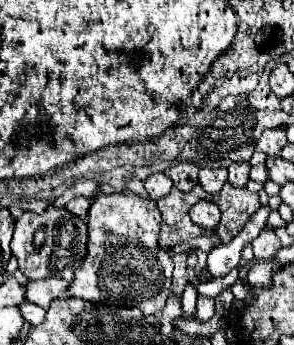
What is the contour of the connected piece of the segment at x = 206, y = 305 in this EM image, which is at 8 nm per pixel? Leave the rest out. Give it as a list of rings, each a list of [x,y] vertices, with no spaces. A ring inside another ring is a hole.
[[[198,296],[194,318],[200,320],[200,322],[206,322],[208,320],[208,314],[214,314],[214,300],[212,298],[206,298],[206,296]]]

